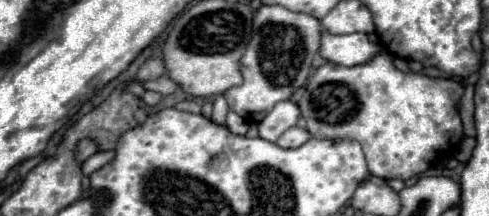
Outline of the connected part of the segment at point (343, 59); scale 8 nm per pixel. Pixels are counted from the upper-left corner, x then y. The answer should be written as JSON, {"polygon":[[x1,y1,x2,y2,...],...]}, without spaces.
{"polygon":[[328,32,322,34,320,54,340,66,366,64,366,60,378,52,384,52,384,46,380,42,372,42,364,32,354,32,348,36,334,36]]}

